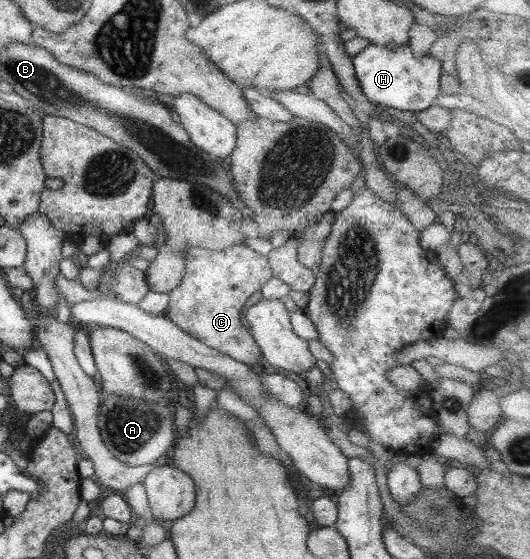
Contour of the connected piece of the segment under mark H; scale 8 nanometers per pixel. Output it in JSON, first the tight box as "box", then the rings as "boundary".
{"box":[351,44,440,112],"boundary":[[[368,44],[351,58],[351,63],[364,98],[378,106],[418,112],[432,106],[440,93],[440,63],[429,54],[414,58],[407,44],[399,48]]]}

